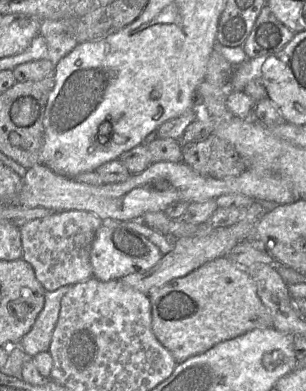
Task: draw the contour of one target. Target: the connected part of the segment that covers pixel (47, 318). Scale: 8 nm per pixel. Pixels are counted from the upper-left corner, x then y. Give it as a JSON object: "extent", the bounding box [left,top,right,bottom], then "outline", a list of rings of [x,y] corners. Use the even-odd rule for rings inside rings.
{"extent":[20,285,72,357],"outline":[[[64,285],[53,291],[46,291],[44,306],[31,329],[21,338],[20,346],[29,357],[48,351],[56,326],[62,297],[72,285]]]}

